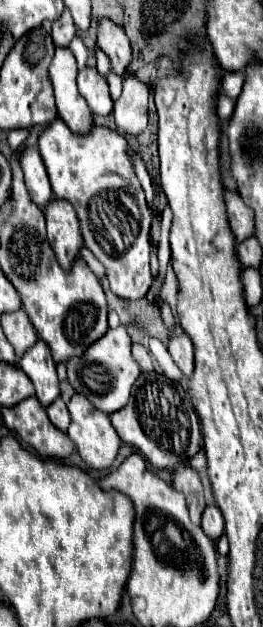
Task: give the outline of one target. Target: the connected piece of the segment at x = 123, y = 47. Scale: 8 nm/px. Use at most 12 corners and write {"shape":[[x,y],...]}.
{"shape":[[110,19],[98,25],[98,45],[116,75],[124,75],[132,49],[124,29]]}

